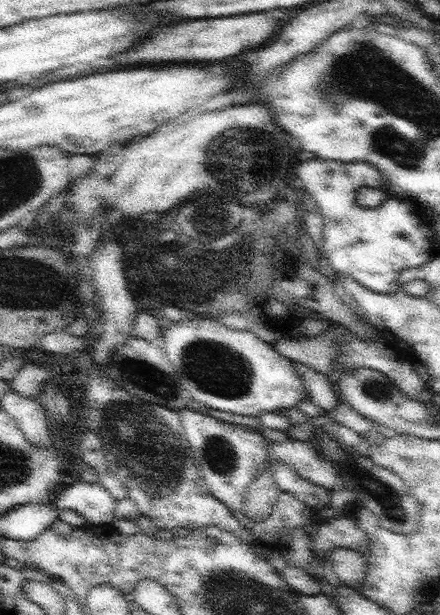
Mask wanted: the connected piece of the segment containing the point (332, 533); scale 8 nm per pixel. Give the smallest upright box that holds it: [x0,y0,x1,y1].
[312,514,370,557]

